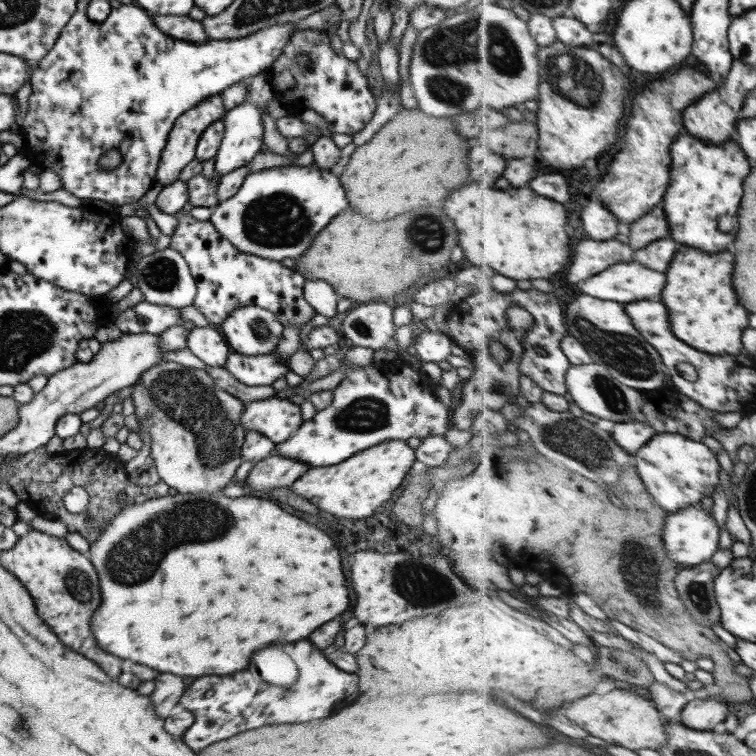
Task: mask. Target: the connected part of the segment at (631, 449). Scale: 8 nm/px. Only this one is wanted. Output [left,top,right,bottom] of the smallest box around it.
[611,420,657,455]

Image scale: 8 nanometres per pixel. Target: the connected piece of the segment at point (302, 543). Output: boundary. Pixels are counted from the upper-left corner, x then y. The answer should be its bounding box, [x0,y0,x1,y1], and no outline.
[89,493,349,676]

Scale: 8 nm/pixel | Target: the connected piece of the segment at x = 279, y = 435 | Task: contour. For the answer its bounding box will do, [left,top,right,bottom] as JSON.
[238,396,303,445]

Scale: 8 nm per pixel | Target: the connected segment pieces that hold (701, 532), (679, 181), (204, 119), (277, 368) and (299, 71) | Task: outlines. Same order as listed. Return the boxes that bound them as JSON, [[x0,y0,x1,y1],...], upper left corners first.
[[663,502,719,568],[663,131,753,252],[155,95,226,185],[222,352,289,386],[267,29,376,136]]

